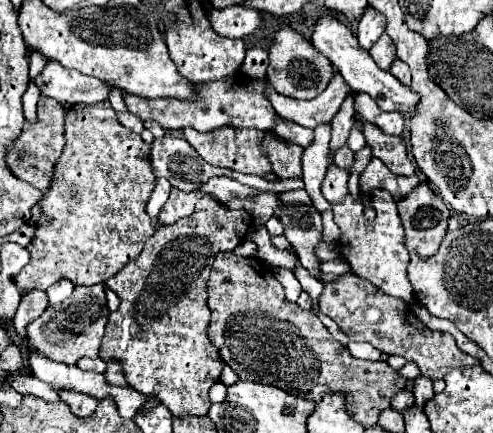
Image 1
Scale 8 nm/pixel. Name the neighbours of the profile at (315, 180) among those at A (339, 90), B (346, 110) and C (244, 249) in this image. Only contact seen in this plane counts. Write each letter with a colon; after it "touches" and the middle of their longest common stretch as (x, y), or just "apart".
A: touches (322, 123)
B: touches (328, 144)
C: apart

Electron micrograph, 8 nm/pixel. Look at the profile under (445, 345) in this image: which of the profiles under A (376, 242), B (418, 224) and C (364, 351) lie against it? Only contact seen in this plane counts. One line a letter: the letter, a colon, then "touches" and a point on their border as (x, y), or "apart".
A: touches (380, 287)
B: apart
C: touches (372, 345)

